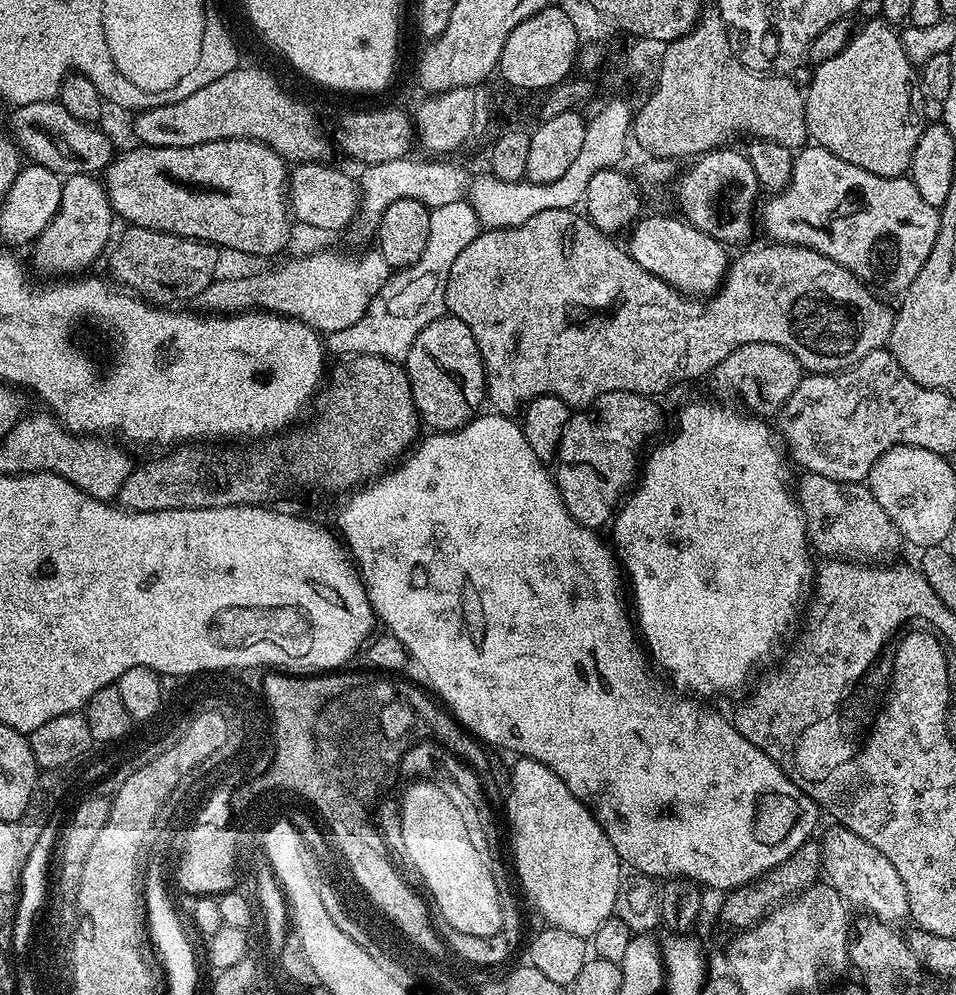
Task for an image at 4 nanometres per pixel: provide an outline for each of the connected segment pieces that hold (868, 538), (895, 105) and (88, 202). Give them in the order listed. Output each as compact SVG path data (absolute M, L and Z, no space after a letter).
M804 472L801 480L794 484L796 503L804 515L804 525L811 547L821 552L824 558L847 558L857 562L884 562L899 550L902 537L899 530L890 522L886 510L878 506L878 498L868 489L864 482L838 482L834 478L822 478L822 474Z
M875 18L841 52L836 52L833 56L828 56L816 68L816 73L812 76L808 88L803 93L804 109L806 110L806 126L808 127L808 135L820 147L830 150L834 154L838 154L838 158L842 158L846 162L850 162L854 166L858 166L862 170L866 170L870 174L878 174L879 176L904 176L912 167L912 155L914 154L914 146L918 146L918 138L922 134L922 130L926 126L926 119L920 113L920 108L916 105L916 100L912 97L912 80L917 79L918 72L914 67L912 60L906 54L906 50L900 41L900 33L893 25L889 24L883 18Z
M79 172L73 176L63 177L63 182L62 202L58 206L58 214L54 214L54 218L46 226L46 230L42 230L42 234L31 249L33 250L31 267L37 273L48 272L44 274L52 278L68 278L91 269L88 267L100 255L100 259L105 255L113 239L114 213L103 179L86 172Z

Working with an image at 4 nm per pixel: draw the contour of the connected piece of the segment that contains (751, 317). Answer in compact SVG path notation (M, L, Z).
M563 208L563 209L562 209L562 210L542 210L542 214L534 214L534 218L530 218L530 219L529 219L529 220L527 220L527 222L522 222L522 226L510 226L510 227L509 227L509 228L506 228L506 227L503 227L503 226L497 226L497 228L492 228L492 229L490 229L490 230L489 230L489 232L488 232L488 229L487 229L487 230L484 230L484 231L481 231L481 233L480 233L480 235L478 235L478 236L476 236L476 237L475 237L475 238L474 238L474 242L470 242L470 246L466 246L466 250L462 250L462 254L458 254L458 258L454 258L454 266L450 266L450 270L449 270L449 271L448 271L448 281L447 281L447 282L446 282L446 309L447 309L447 311L448 311L448 312L449 312L449 313L451 313L451 315L453 315L453 316L457 316L457 318L458 318L458 319L460 319L460 320L461 320L461 321L462 321L462 322L466 322L466 326L470 326L470 330L471 330L471 331L472 331L472 333L473 333L473 334L474 334L474 342L478 342L478 350L479 350L479 351L480 351L480 357L481 357L481 358L482 358L482 362L483 362L483 363L484 363L484 383L485 383L485 385L486 385L486 400L487 400L487 403L488 403L488 404L489 404L489 405L490 405L490 404L491 404L491 403L492 403L492 404L493 404L493 406L494 406L494 407L496 407L496 408L493 408L493 409L495 409L495 411L496 411L496 412L497 412L497 413L499 413L499 415L501 415L501 416L510 416L510 417L515 417L515 416L516 416L516 415L517 415L517 413L519 413L519 412L520 412L520 411L521 411L521 409L523 409L523 408L524 408L524 407L525 407L525 406L526 406L526 405L528 405L528 403L530 403L530 402L531 402L531 400L533 400L533 399L534 399L534 398L538 398L538 397L539 397L539 396L546 396L546 395L549 395L549 394L565 394L565 393L564 393L564 392L592 392L592 393L591 393L591 394L595 394L595 395L596 395L596 396L601 396L601 395L602 395L602 394L610 394L610 393L611 393L611 392L633 392L633 393L634 393L634 394L638 394L638 395L639 395L639 396L646 396L646 397L649 397L649 398L656 398L656 397L659 397L659 395L658 395L658 394L659 394L659 392L664 392L664 391L666 391L666 390L667 390L667 388L668 388L668 387L670 387L670 386L671 386L671 384L676 384L676 383L678 383L678 382L679 382L679 380L692 380L692 379L694 379L694 378L695 378L695 376L704 376L704 377L707 377L707 376L708 376L708 375L709 375L709 373L711 373L711 371L712 371L712 369L713 369L713 368L717 368L717 367L718 367L718 365L719 365L719 364L720 364L720 363L722 363L722 361L724 361L724 359L726 359L726 357L728 357L728 355L730 355L730 354L731 354L731 352L733 352L733 351L734 351L734 350L738 350L738 349L739 349L739 348L741 348L741 347L742 347L742 346L746 346L746 345L747 345L747 344L773 344L773 345L774 345L774 346L782 346L782 347L783 347L783 348L785 348L785 349L786 349L786 350L790 350L790 354L794 354L794 358L798 358L798 362L799 362L799 363L800 363L800 367L801 367L801 369L803 369L803 371L804 371L804 372L805 372L805 373L808 373L808 374L819 374L819 373L822 373L822 372L842 372L842 371L844 371L844 369L845 369L845 368L849 368L849 367L850 367L850 366L854 366L854 365L855 365L855 364L857 364L857 363L858 363L858 362L862 362L862 358L866 358L866 354L870 354L870 353L871 353L871 352L873 352L873 351L874 351L874 350L878 350L878 349L879 349L879 348L884 348L884 347L885 347L885 345L887 345L887 342L888 342L888 335L889 335L889 334L890 334L890 330L891 330L891 329L892 329L892 327L893 327L893 326L894 326L894 322L895 322L895 321L896 321L896 314L895 314L895 311L893 311L893 309L892 309L892 308L891 308L891 307L890 307L890 308L889 308L889 309L888 309L888 308L887 308L887 306L886 306L886 305L884 305L884 304L883 304L883 302L882 302L882 301L880 301L880 300L879 300L879 298L878 298L878 297L876 297L876 296L875 296L875 294L876 294L876 295L877 295L877 293L876 293L876 292L875 292L875 291L873 291L873 289L872 289L872 288L871 288L871 287L869 287L869 285L868 285L868 284L867 284L867 283L865 283L865 281L862 281L862 280L860 280L860 279L859 279L859 278L857 278L857 276L855 276L855 275L854 275L854 274L853 274L853 273L852 273L852 272L851 272L851 271L850 271L850 270L846 270L846 266L838 266L838 262L834 262L834 261L833 261L833 260L831 260L831 259L830 259L830 258L826 258L826 257L825 257L825 256L823 256L823 255L822 255L822 254L818 254L818 250L814 250L814 249L813 249L813 248L803 248L803 247L802 247L802 246L801 246L801 245L800 245L800 244L778 244L778 243L775 243L775 242L768 242L768 243L765 243L765 245L766 245L766 246L765 246L765 248L752 248L752 247L749 247L749 248L748 248L748 249L747 249L747 250L744 250L744 251L748 251L748 250L749 250L749 252L744 252L744 253L742 253L742 254L741 254L741 256L740 256L740 257L738 257L738 258L737 258L737 260L736 260L736 257L735 257L735 259L733 259L733 260L732 260L732 261L731 261L731 263L729 263L729 265L728 265L728 270L727 270L727 272L725 272L725 274L724 274L724 283L723 283L723 284L721 284L721 285L720 285L720 287L719 287L719 289L718 289L718 290L717 290L717 291L715 291L715 292L713 292L713 293L712 293L712 295L711 295L711 296L709 296L709 297L707 297L707 298L693 298L693 297L690 297L690 296L686 296L686 295L683 295L683 294L682 294L682 293L681 293L681 292L679 292L679 290L678 290L678 289L676 289L676 288L672 288L672 287L671 287L671 286L670 286L670 285L668 285L668 284L667 284L667 283L666 283L666 282L662 282L662 278L658 278L658 277L657 277L657 276L655 276L655 275L654 275L654 274L650 274L650 270L642 270L642 266L638 266L638 262L634 262L634 258L633 258L633 257L632 257L632 256L631 256L631 254L630 254L630 253L628 253L628 250L627 250L627 247L624 247L624 246L621 246L621 245L620 245L620 248L619 248L619 246L618 246L618 245L616 245L616 244L615 244L615 242L614 242L614 241L612 241L612 240L615 240L615 239L613 239L613 237L612 237L612 236L611 236L611 235L609 235L609 233L606 233L606 232L603 232L603 231L602 231L602 230L598 230L598 229L597 229L597 228L596 228L596 227L594 227L594 226L593 226L593 225L592 225L592 221L591 221L591 220L589 220L589 219L588 219L588 217L587 217L587 215L584 215L584 214L581 214L581 213L580 213L580 216L579 216L579 214L578 214L578 213L579 213L579 211L576 211L576 210L573 210L573 209L571 209L571 208Z

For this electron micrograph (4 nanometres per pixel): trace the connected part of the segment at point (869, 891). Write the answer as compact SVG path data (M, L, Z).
M831 826L824 832L823 875L832 889L844 899L845 904L853 909L861 908L861 913L871 919L881 920L883 924L900 926L903 920L909 919L910 902L906 898L906 886L902 886L902 878L898 878L898 870L890 866L890 858L886 854L878 854L870 842L858 838L848 828Z

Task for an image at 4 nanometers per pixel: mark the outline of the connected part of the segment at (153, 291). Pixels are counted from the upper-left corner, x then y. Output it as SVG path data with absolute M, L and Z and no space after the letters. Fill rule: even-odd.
M132 226L127 230L129 232L120 241L117 239L111 245L106 261L112 271L111 279L121 286L127 286L145 300L161 306L176 302L172 300L192 302L217 278L216 267L220 264L221 253L216 245L149 228Z

